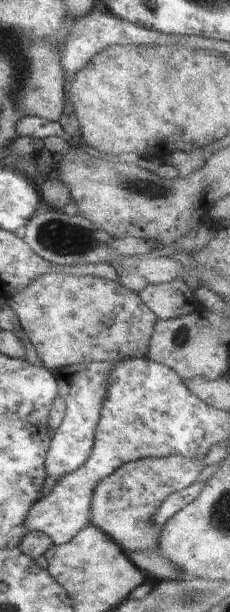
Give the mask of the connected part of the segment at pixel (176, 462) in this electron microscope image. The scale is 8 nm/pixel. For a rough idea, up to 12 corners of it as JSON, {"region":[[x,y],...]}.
{"region":[[203,458],[123,463],[96,482],[91,523],[125,552],[152,550],[153,517]]}

